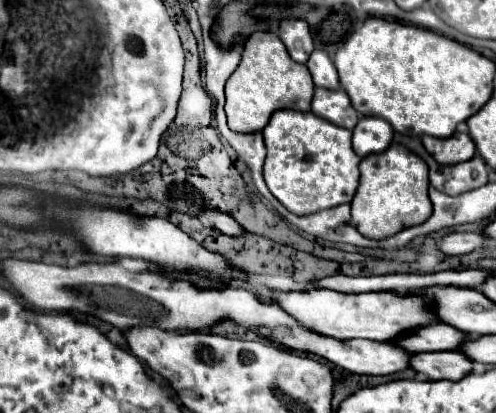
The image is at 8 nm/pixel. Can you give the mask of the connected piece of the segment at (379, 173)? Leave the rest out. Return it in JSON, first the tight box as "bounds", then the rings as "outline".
{"bounds":[351,143,433,239],"outline":[[[393,143],[385,153],[367,155],[361,165],[361,183],[351,201],[351,225],[369,239],[385,239],[401,229],[423,223],[431,217],[433,205],[429,201],[429,173],[427,163],[411,153],[405,145]]]}

